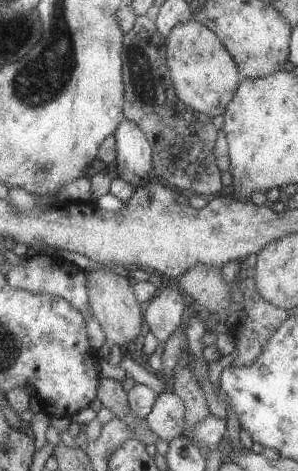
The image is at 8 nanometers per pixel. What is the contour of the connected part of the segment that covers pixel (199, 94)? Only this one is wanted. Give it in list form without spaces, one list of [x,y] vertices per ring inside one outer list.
[[[192,19],[174,25],[168,32],[165,39],[165,60],[177,98],[209,118],[223,115],[226,104],[232,99],[243,78],[216,34]]]

